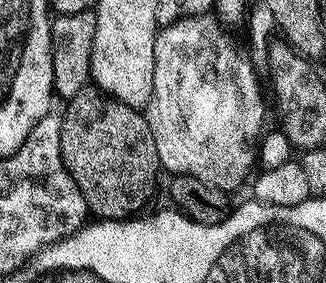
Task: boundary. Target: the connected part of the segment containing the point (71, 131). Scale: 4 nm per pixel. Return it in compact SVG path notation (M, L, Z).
M90 85L84 87L79 93L75 93L73 99L68 100L66 111L63 111L61 120L61 156L65 162L65 167L71 173L75 185L79 185L79 193L83 193L83 201L89 206L89 215L98 220L103 219L127 219L136 216L149 203L149 198L153 195L153 190L157 187L157 174L162 174L163 168L159 161L159 153L155 153L155 137L151 137L151 125L148 118L138 108L131 105L123 105L118 99L110 99L100 87Z

